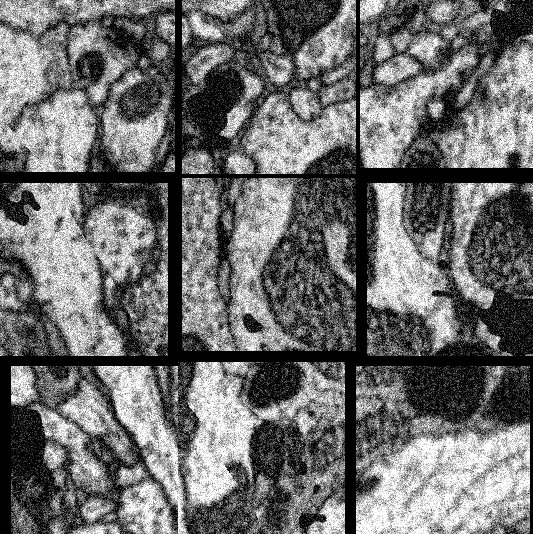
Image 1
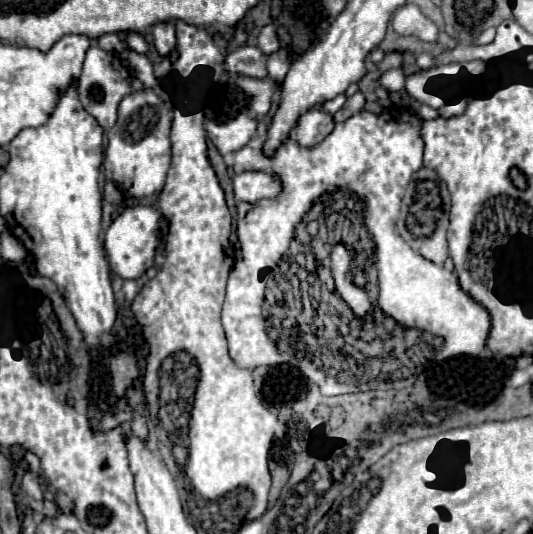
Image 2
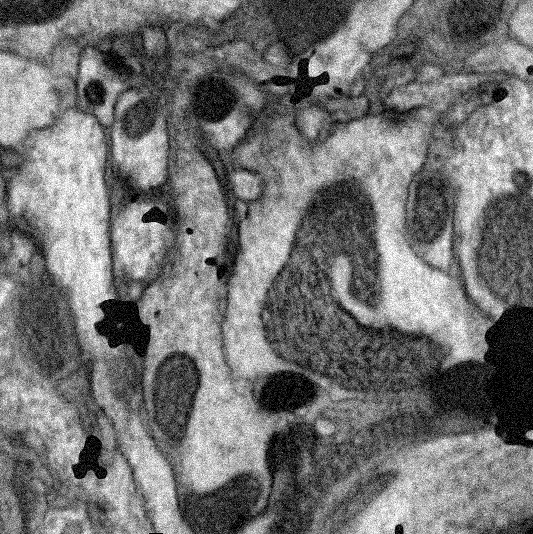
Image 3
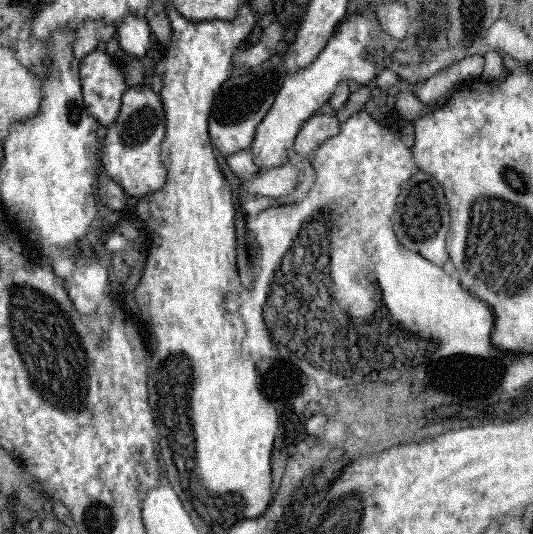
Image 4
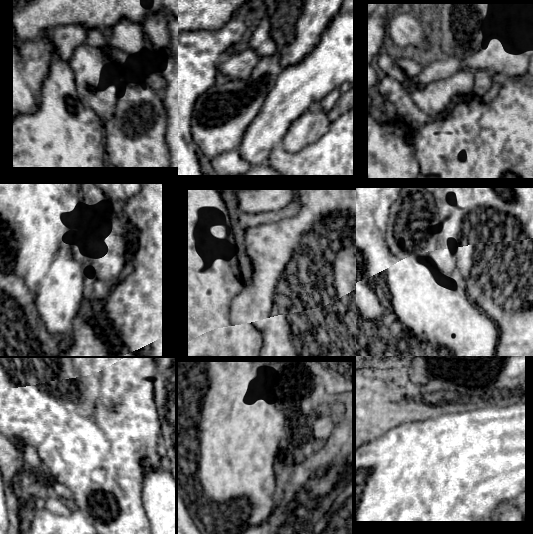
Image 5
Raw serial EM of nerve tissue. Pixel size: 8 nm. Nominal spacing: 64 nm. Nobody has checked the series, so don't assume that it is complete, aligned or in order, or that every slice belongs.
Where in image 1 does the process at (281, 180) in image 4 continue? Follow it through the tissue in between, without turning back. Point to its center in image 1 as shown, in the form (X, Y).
(239, 167)

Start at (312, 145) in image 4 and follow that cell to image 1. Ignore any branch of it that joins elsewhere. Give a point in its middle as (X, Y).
(308, 105)

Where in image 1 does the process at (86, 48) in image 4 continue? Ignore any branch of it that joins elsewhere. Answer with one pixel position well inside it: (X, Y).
(3, 68)

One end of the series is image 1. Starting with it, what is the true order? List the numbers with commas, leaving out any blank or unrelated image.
1, 3, 2, 5, 4

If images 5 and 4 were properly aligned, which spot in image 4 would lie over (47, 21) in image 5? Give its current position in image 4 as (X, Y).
(60, 26)

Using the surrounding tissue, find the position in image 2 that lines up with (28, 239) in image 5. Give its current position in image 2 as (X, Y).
(48, 238)

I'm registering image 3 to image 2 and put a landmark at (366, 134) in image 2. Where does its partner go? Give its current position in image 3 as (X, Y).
(369, 138)

